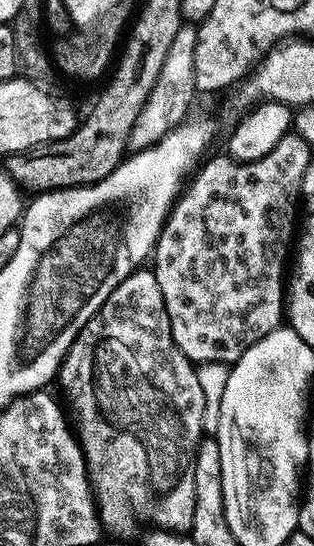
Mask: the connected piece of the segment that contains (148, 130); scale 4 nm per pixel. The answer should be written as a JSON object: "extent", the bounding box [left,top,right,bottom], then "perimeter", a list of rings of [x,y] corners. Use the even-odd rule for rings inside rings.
{"extent":[130,22,198,148],"perimeter":[[[184,22],[177,30],[173,38],[173,46],[169,46],[169,54],[165,56],[165,66],[161,68],[161,74],[149,94],[146,106],[139,109],[137,122],[133,122],[133,130],[130,134],[130,147],[151,148],[165,134],[169,134],[178,124],[188,119],[191,103],[197,97],[195,86],[195,70],[193,68],[193,56],[197,50],[198,27],[194,23]]]}

